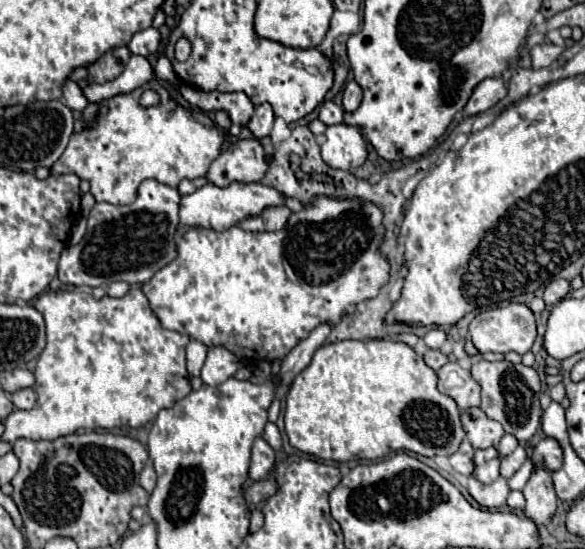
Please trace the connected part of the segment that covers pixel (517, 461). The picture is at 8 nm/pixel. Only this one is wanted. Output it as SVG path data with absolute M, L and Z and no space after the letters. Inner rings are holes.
M518 446L512 454L508 454L500 460L500 474L504 478L512 478L514 472L524 464L524 460L526 460L526 450L522 446Z

